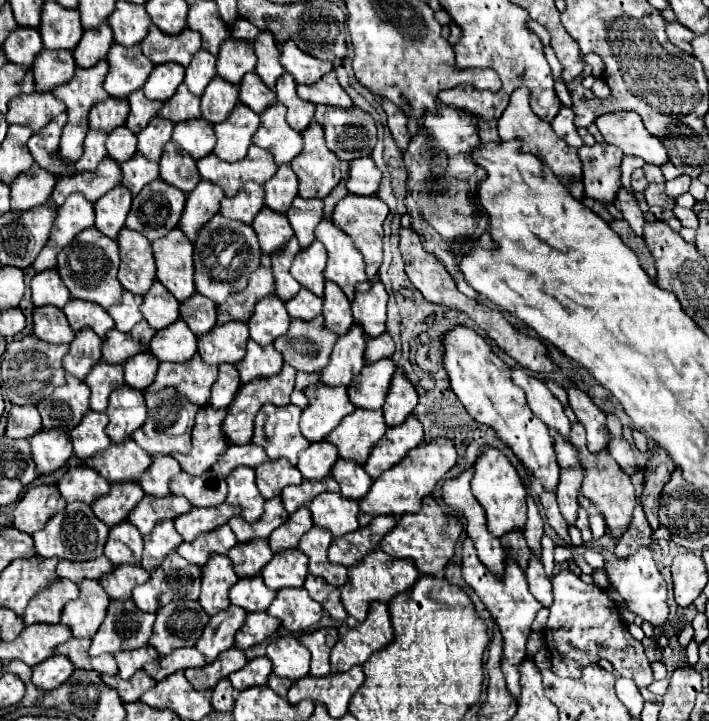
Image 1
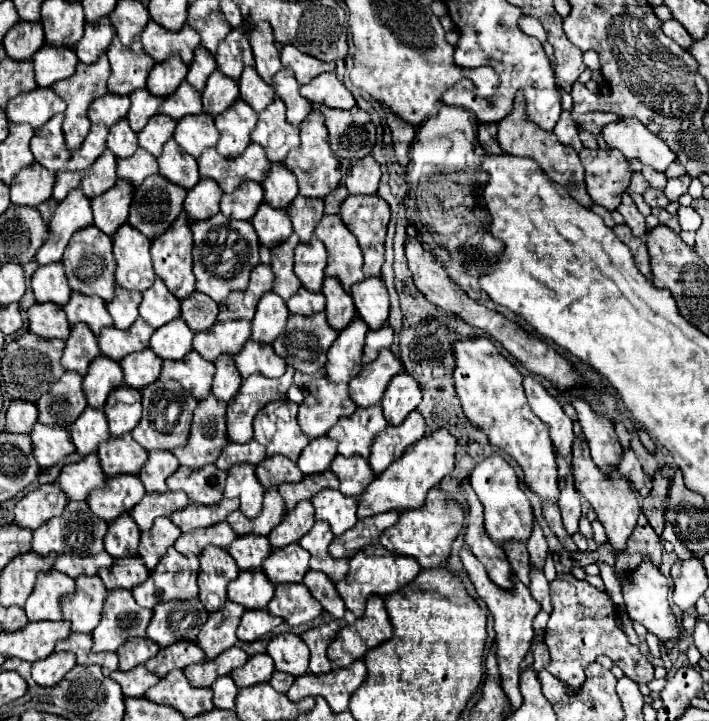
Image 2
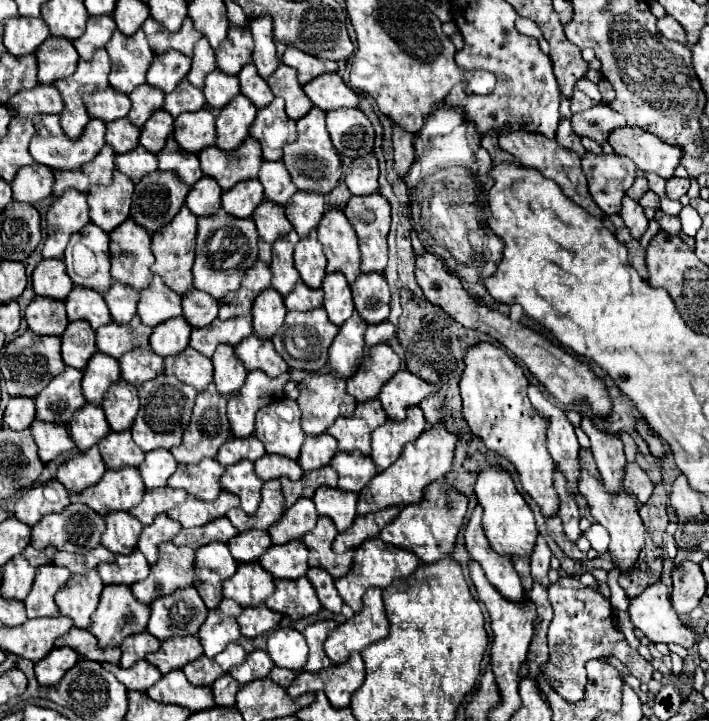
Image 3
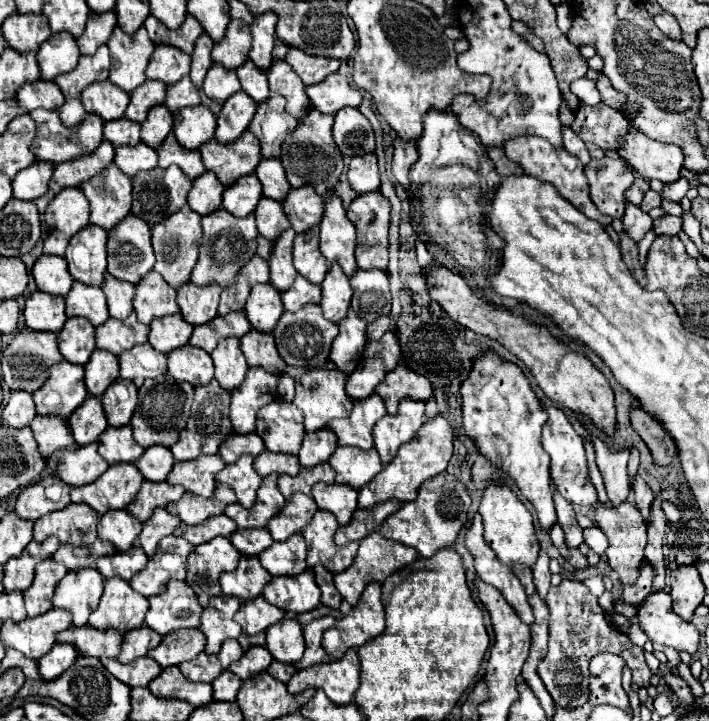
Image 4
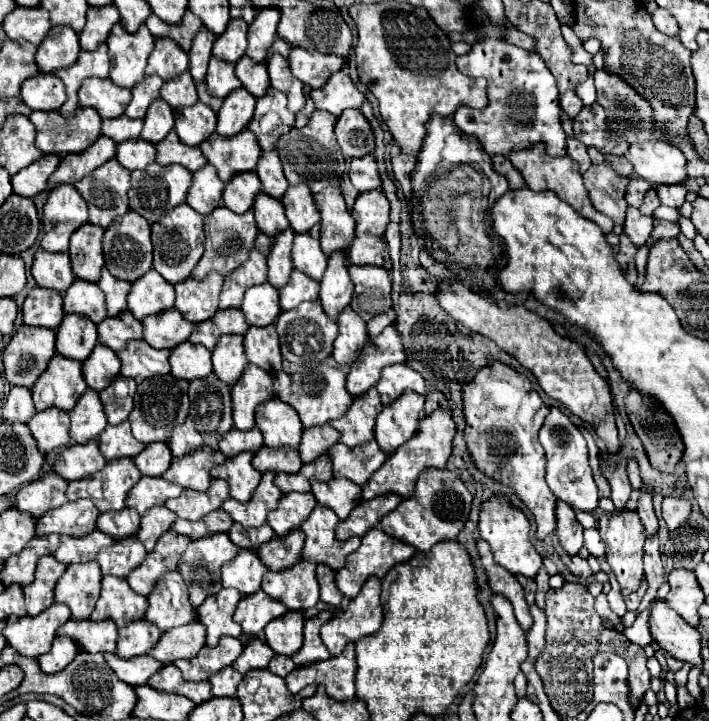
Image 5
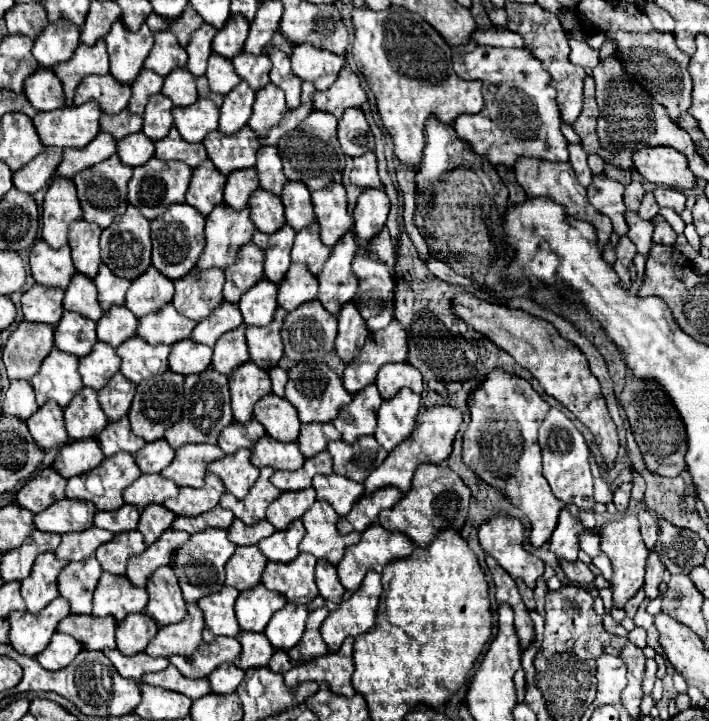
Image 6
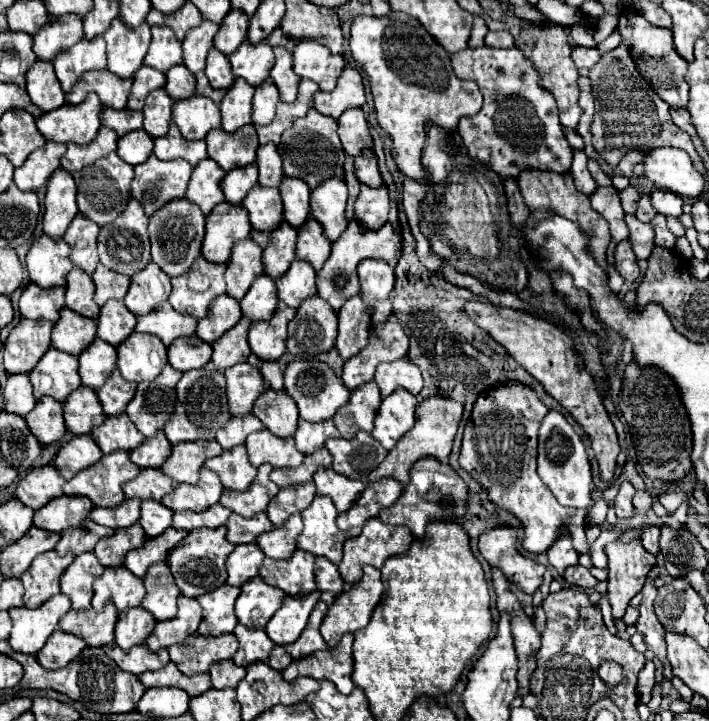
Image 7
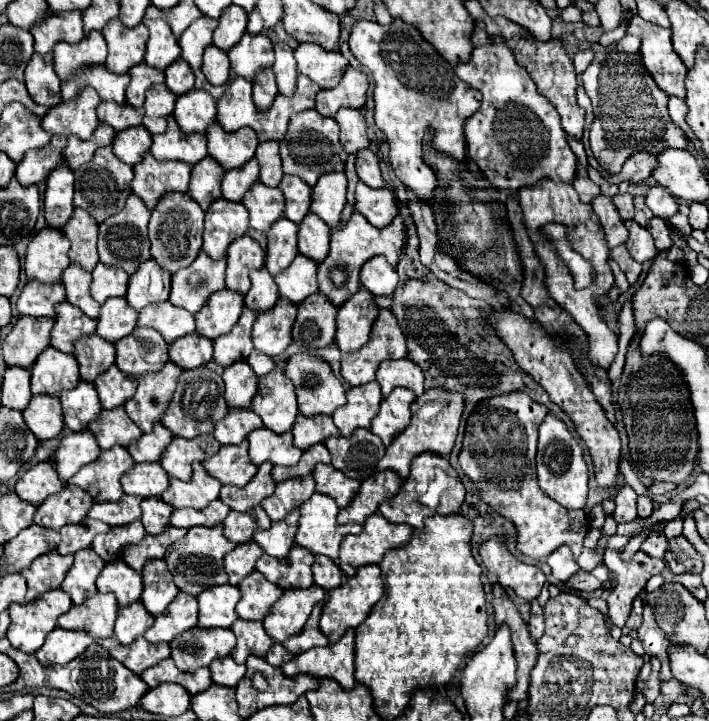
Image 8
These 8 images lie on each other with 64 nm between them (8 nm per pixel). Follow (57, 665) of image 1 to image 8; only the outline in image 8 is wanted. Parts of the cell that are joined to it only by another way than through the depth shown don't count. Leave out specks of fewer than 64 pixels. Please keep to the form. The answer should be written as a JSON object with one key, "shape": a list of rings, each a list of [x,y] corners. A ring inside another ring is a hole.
{"shape":[[[56,628],[48,636],[44,646],[36,652],[36,658],[40,660],[40,664],[68,664],[70,660],[80,656],[92,642],[92,636],[88,636],[86,632]]]}

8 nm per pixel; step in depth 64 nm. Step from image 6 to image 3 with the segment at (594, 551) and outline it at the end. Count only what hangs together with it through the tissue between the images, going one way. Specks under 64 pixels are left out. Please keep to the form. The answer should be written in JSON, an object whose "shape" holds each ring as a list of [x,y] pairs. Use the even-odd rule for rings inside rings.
{"shape":[[[593,523],[591,527],[584,533],[591,547],[598,552],[598,554],[604,554],[608,550],[608,532],[602,528],[602,525]]]}

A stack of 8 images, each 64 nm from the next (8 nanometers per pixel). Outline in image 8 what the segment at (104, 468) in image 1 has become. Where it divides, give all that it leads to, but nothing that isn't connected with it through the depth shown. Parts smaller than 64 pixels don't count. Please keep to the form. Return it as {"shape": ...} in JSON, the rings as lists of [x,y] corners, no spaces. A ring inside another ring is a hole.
{"shape":[[[122,406],[112,410],[102,410],[96,420],[92,420],[90,430],[94,432],[102,450],[108,450],[116,444],[128,446],[132,440],[142,436],[142,430],[128,418]]]}

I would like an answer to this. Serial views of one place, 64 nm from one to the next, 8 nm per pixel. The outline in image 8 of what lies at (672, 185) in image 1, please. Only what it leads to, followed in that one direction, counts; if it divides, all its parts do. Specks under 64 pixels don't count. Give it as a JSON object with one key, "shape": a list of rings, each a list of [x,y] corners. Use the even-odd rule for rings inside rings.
{"shape":[[[654,186],[646,194],[646,204],[654,212],[654,216],[668,220],[672,214],[678,212],[678,202],[670,192],[664,192],[664,188]]]}

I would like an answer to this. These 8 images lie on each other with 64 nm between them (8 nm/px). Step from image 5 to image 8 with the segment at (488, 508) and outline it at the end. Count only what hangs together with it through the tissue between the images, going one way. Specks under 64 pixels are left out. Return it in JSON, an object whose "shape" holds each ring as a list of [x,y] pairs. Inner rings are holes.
{"shape":[[[490,538],[480,548],[482,564],[486,566],[486,576],[490,584],[508,586],[516,592],[516,596],[524,598],[526,602],[532,602],[538,598],[546,576],[538,566],[528,566],[518,562],[506,548],[504,538]]]}

